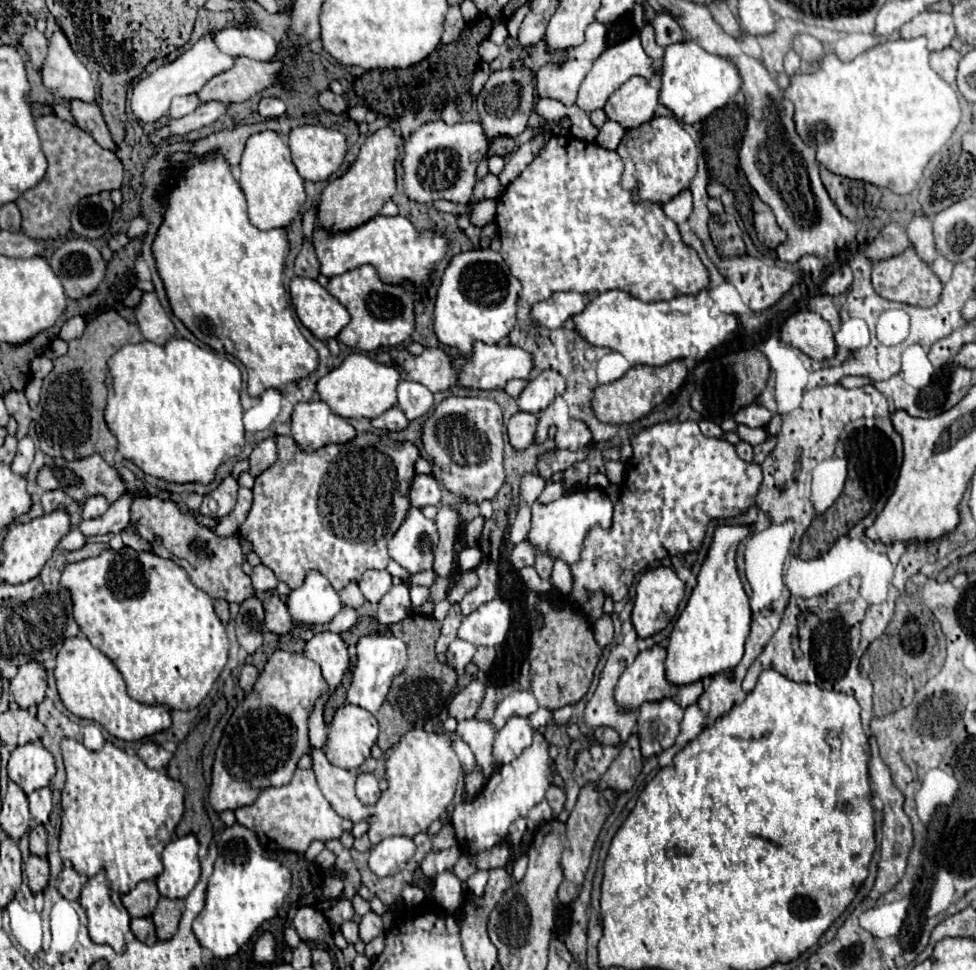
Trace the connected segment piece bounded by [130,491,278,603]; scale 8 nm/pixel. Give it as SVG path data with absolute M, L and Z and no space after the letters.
M132 491L130 527L134 529L134 533L140 535L146 543L150 543L154 555L172 559L176 565L184 567L188 571L190 579L194 581L194 585L200 587L202 591L206 591L212 599L226 599L228 603L232 603L232 601L244 603L244 599L254 597L254 589L256 591L272 591L278 583L276 575L268 567L258 565L252 569L252 573L248 577L242 571L244 555L242 555L238 541L234 537L218 537L214 533L216 523L218 523L216 519L202 517L202 515L198 515L198 519L196 519L196 515L182 511L178 507L178 503L174 503L170 497Z

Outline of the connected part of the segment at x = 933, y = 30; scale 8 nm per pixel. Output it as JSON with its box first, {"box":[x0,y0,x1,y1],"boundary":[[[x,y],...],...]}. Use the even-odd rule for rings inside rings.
{"box":[900,11,956,51],"boundary":[[[924,11],[924,13],[916,15],[912,21],[908,21],[900,29],[900,35],[902,35],[902,39],[926,37],[930,51],[942,51],[956,37],[956,29],[954,29],[952,15]]]}

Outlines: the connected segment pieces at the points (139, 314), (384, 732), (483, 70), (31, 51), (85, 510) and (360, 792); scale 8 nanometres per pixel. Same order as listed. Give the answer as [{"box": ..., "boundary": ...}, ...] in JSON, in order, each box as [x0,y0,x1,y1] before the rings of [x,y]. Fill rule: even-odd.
[{"box":[136,293,176,345],"boundary":[[[144,293],[140,305],[136,307],[136,319],[138,327],[146,341],[152,341],[156,345],[168,343],[176,335],[176,327],[166,315],[164,307],[160,305],[158,297],[154,293]]]},{"box":[376,613,456,751],"boundary":[[[410,613],[404,621],[392,625],[392,633],[402,639],[408,647],[408,665],[416,665],[416,673],[412,669],[404,669],[392,683],[388,705],[392,705],[392,721],[390,721],[390,707],[382,707],[376,715],[380,723],[380,735],[378,735],[378,747],[382,751],[392,749],[400,737],[410,731],[412,727],[426,725],[430,719],[440,717],[440,713],[446,711],[452,689],[456,685],[456,671],[448,665],[442,665],[436,659],[434,643],[440,635],[440,623],[434,617]]]},{"box":[470,63,492,97],"boundary":[[[482,63],[482,65],[480,65],[480,69],[476,71],[474,79],[472,79],[472,89],[470,89],[472,97],[478,97],[478,93],[482,91],[482,87],[484,87],[484,83],[486,83],[486,79],[488,79],[488,75],[490,75],[490,73],[492,73],[492,71],[490,71],[488,63]]]},{"box":[22,29,48,71],"boundary":[[[32,29],[32,31],[28,31],[22,37],[22,45],[26,47],[26,51],[30,55],[32,67],[36,71],[40,71],[40,67],[44,67],[44,59],[46,59],[46,53],[48,53],[48,39],[46,39],[46,35],[40,33],[38,29]]]},{"box":[82,495,108,519],"boundary":[[[96,495],[96,497],[90,497],[84,507],[82,507],[82,519],[94,519],[94,517],[100,517],[102,513],[106,513],[108,509],[108,501],[102,497],[102,495]]]},{"box":[356,773,380,805],"boundary":[[[372,773],[366,775],[358,775],[356,779],[356,797],[364,803],[364,805],[376,805],[380,799],[380,789],[378,789],[378,781]]]}]

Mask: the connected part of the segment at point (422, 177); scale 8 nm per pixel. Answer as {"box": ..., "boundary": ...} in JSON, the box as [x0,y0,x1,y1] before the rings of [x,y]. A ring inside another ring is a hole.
{"box":[402,121,488,205],"boundary":[[[430,121],[420,125],[414,133],[410,133],[402,151],[404,193],[408,195],[408,199],[418,203],[448,199],[452,203],[466,205],[470,201],[476,183],[476,167],[486,151],[488,141],[480,123],[446,125],[444,121]],[[436,171],[438,171],[438,191],[436,191]]]}

